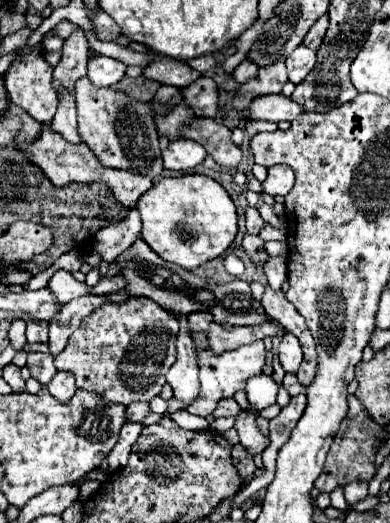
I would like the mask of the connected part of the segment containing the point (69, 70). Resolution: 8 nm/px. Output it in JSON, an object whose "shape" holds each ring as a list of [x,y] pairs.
{"shape":[[[77,28],[63,46],[63,58],[53,72],[53,86],[65,86],[73,92],[73,84],[87,74],[89,60],[89,44],[83,34],[83,28]]]}

